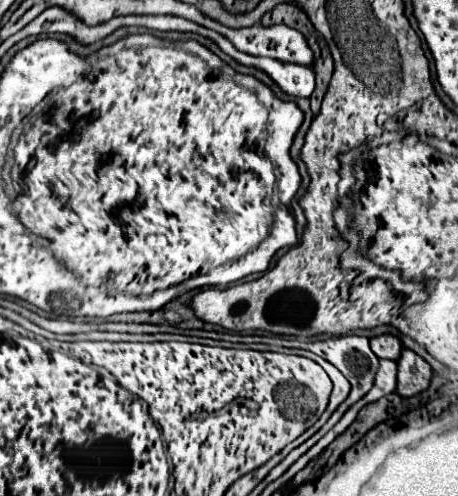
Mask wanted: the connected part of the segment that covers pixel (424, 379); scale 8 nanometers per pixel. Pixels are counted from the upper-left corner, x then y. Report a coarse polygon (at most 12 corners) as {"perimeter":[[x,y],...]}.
{"perimeter":[[412,350],[398,360],[398,388],[412,398],[428,388],[432,368]]}

